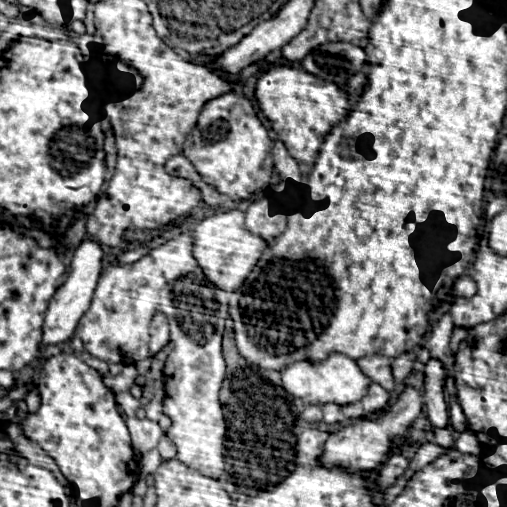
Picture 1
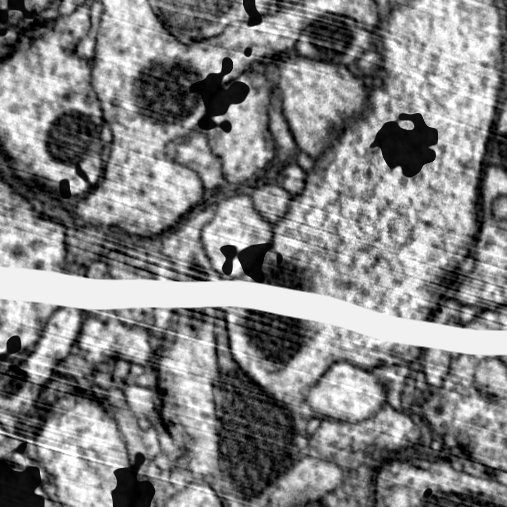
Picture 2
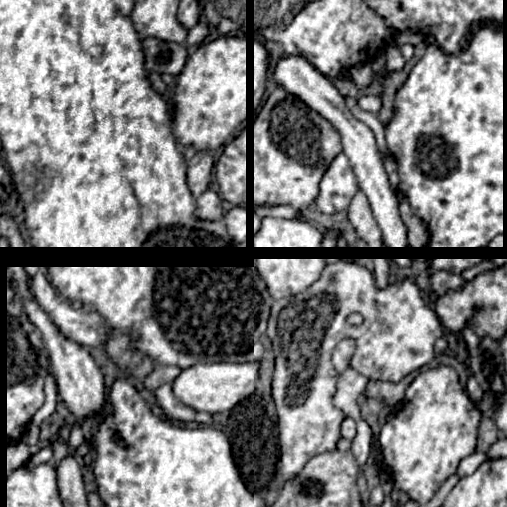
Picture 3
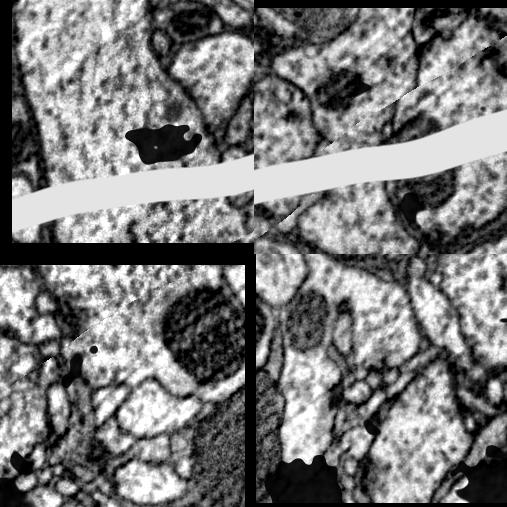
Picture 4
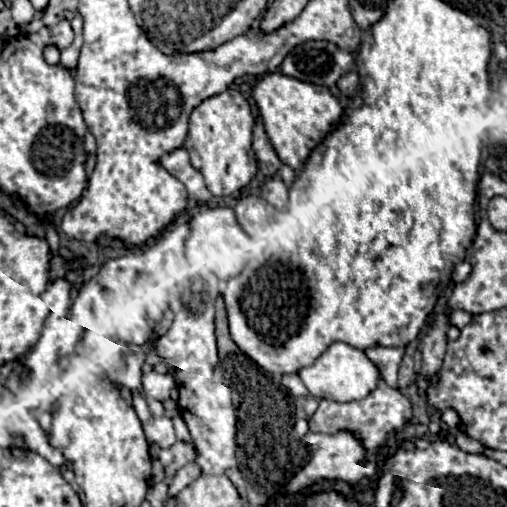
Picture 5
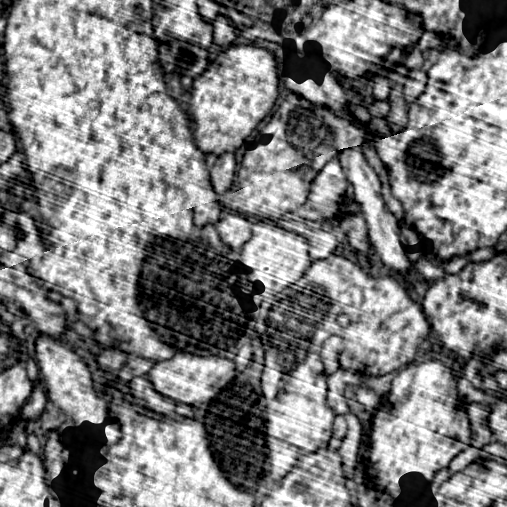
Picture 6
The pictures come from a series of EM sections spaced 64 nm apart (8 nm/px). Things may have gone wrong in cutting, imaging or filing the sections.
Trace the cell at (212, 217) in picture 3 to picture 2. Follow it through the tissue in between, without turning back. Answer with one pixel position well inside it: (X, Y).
(294, 178)

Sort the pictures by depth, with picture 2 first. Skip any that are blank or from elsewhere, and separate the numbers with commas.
2, 5, 4, 1, 6, 3

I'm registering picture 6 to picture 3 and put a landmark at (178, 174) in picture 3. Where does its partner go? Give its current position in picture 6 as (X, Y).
(198, 178)

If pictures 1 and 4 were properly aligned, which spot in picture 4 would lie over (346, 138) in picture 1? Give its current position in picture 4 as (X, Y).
(176, 100)

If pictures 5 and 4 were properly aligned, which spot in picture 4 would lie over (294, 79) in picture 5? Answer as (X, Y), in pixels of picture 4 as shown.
(212, 40)

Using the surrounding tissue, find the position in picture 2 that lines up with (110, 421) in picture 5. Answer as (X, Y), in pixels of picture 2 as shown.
(94, 435)

